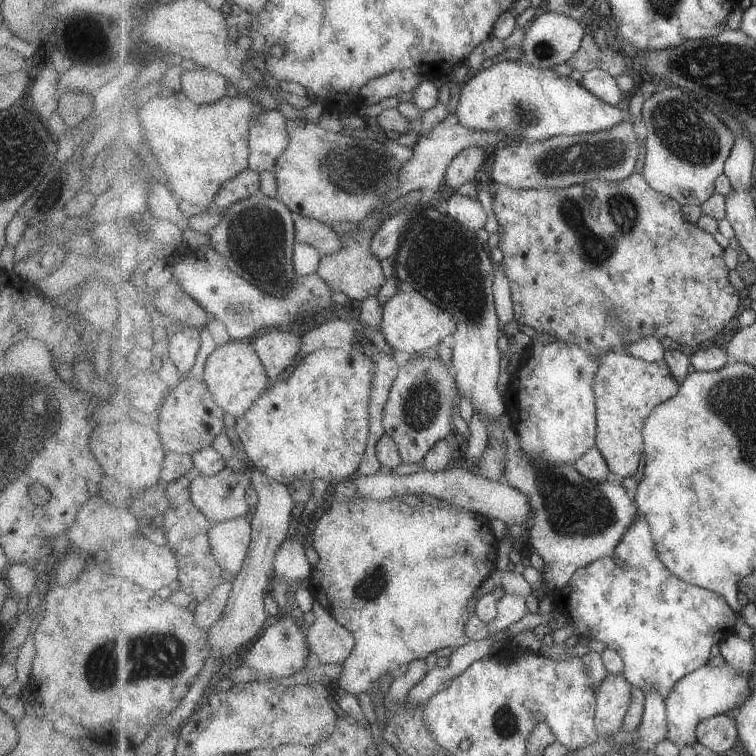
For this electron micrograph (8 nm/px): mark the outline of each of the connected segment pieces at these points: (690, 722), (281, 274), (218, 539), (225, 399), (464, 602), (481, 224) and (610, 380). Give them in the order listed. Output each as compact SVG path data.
M708 664L693 673L687 674L666 698L669 738L681 747L692 746L692 742L697 741L697 726L702 721L726 714L727 710L731 710L731 708L740 708L748 700L748 697L753 692L749 688L749 680L751 680L751 675L737 673L729 664L723 667L713 667Z
M262 194L238 201L226 210L222 222L209 232L211 246L220 252L229 269L246 282L267 293L285 295L298 280L294 262L296 222L291 213L283 201Z
M246 517L213 523L209 530L210 544L216 562L235 578L242 572L252 542L251 519Z
M234 341L213 351L206 362L204 378L213 399L226 415L243 417L266 390L270 378L252 341Z
M401 499L387 500L386 502L361 501L349 503L334 502L330 510L326 512L317 522L311 534L312 546L319 554L319 563L312 568L312 576L309 579L309 591L316 601L331 611L332 616L345 626L356 639L356 646L349 659L344 663L341 676L337 683L347 693L359 696L362 693L370 694L376 692L379 680L386 674L393 677L393 672L403 665L411 664L415 660L423 660L434 654L437 650L448 647L449 649L460 649L471 640L465 635L465 626L471 619L469 613L469 598L476 594L476 590L492 576L499 558L499 540L493 535L489 519L483 515L471 514L452 503L441 501L441 505L434 502L425 507L413 507L405 504Z
M456 193L448 200L447 214L471 231L485 229L488 222L485 206L480 204L478 198L471 200Z
M624 351L606 354L595 376L598 419L596 448L604 455L610 472L624 478L635 477L641 466L645 421L657 406L675 397L680 382L665 360L643 361Z

